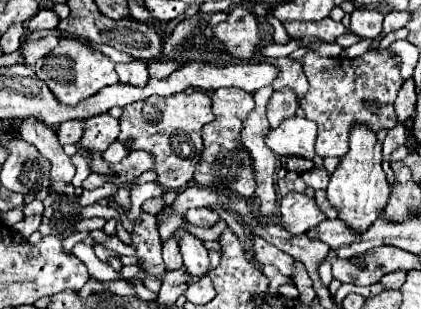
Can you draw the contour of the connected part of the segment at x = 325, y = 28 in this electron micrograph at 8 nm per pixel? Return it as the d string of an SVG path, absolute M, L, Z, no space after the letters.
M331 18L319 22L285 22L283 26L291 38L319 38L321 42L335 42L341 34L349 32L341 22Z

